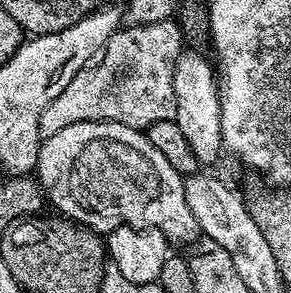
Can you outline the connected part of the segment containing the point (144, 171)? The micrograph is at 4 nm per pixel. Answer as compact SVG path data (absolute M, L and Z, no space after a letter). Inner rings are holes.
M93 120L92 122L76 122L72 126L64 126L64 130L56 130L56 134L45 137L38 146L38 167L36 169L36 179L44 193L45 199L50 200L59 208L61 215L65 219L74 221L75 224L81 224L83 228L91 228L99 234L109 234L125 224L129 228L156 228L163 232L167 241L182 244L185 240L193 241L196 235L196 225L193 214L188 208L188 203L184 196L184 176L173 168L172 164L164 158L160 150L156 150L152 142L149 141L147 133L137 128L129 128L123 124L113 124L103 120Z

